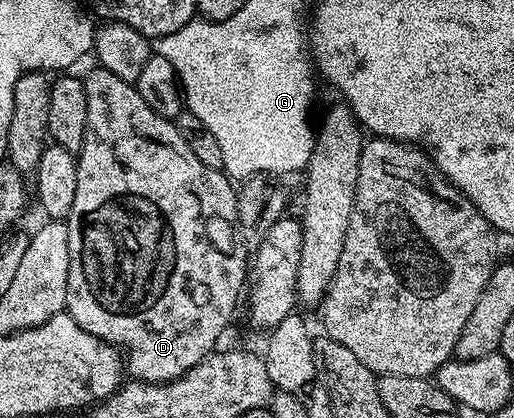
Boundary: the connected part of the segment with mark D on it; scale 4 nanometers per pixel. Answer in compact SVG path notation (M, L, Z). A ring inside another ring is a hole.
M95 67L91 74L83 77L83 86L89 115L85 123L85 143L77 155L77 192L73 199L73 211L65 219L69 231L69 283L65 312L75 320L77 327L122 350L125 354L125 373L128 378L160 385L185 375L211 356L218 346L215 344L218 343L219 336L226 331L227 324L235 313L239 292L242 289L244 292L245 282L249 277L249 250L243 244L243 236L239 230L237 189L226 173L213 167L205 167L205 163L201 163L201 159L197 159L197 155L189 151L189 143L181 139L181 131L174 120L162 117L153 107L149 107L149 103L141 99L132 82L117 79L113 71Z

